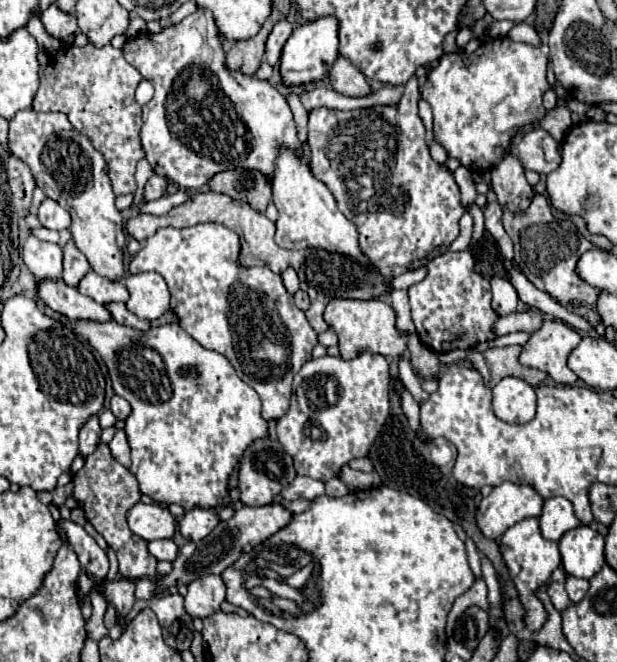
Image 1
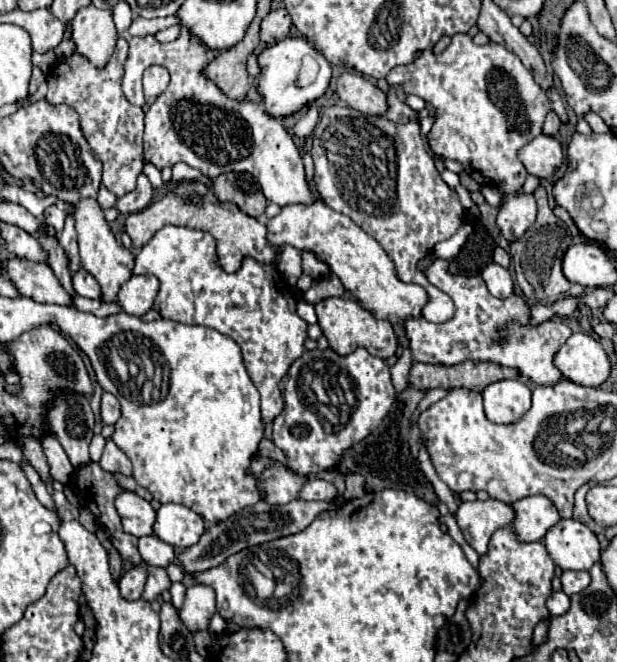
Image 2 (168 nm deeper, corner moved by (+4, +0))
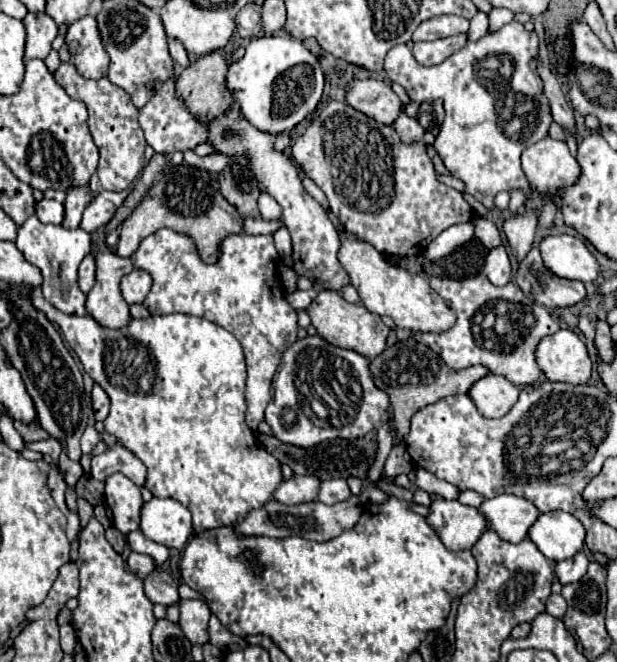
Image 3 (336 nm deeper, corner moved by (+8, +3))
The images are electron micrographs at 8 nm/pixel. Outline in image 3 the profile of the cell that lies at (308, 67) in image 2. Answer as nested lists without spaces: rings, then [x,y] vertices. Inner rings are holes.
[[[261,36],[251,38],[245,46],[245,56],[229,62],[227,88],[235,102],[257,130],[267,134],[287,134],[305,120],[319,104],[323,94],[323,70],[317,58],[291,36]]]

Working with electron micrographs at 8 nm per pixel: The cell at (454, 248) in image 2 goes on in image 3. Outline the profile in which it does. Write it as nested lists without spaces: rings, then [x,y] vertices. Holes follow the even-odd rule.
[[[473,222],[467,224],[455,224],[447,230],[443,230],[425,250],[427,260],[439,260],[451,254],[457,246],[469,242],[473,238]]]

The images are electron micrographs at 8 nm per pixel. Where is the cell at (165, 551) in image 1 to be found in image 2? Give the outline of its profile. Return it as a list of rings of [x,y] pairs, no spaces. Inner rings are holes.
[[[153,535],[139,539],[139,553],[145,563],[157,565],[157,567],[167,567],[175,559],[173,547]]]

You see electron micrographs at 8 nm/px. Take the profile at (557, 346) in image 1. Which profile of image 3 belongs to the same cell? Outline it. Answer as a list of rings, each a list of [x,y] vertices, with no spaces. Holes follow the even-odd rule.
[[[477,274],[467,280],[429,278],[429,284],[437,294],[451,302],[457,312],[457,322],[443,334],[413,334],[419,342],[435,350],[443,362],[453,368],[485,366],[491,374],[505,376],[515,386],[527,386],[541,378],[541,370],[535,362],[535,348],[543,336],[559,330],[559,324],[551,318],[545,306],[535,304],[513,282],[495,286],[485,274]]]

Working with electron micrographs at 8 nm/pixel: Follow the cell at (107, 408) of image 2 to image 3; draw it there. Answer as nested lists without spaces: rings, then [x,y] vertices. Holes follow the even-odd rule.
[[[93,384],[93,392],[91,392],[91,400],[93,400],[93,412],[95,412],[95,420],[105,420],[111,408],[109,396],[105,394],[105,390],[99,384]]]

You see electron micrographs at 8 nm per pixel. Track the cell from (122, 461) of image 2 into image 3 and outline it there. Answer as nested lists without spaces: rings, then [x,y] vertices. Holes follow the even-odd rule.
[[[111,446],[109,452],[97,454],[91,458],[91,478],[105,480],[115,472],[123,472],[139,488],[145,484],[145,478],[147,478],[145,464],[123,446]]]

